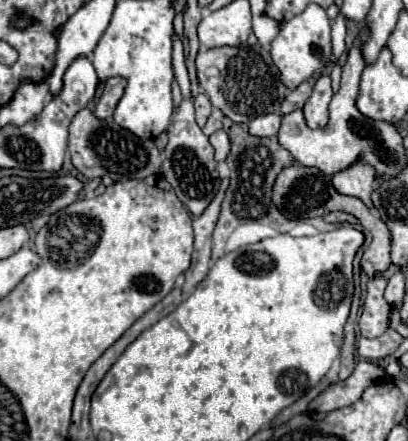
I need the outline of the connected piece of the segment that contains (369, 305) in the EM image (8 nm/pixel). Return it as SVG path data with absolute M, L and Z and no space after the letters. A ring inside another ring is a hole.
M373 277L367 285L367 299L365 299L365 311L359 319L359 331L363 337L379 337L389 327L389 311L391 305L383 299L387 281L383 277Z

